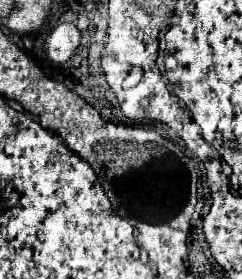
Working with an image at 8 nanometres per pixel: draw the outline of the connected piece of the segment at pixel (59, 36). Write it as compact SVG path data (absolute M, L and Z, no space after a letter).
M59 24L49 34L49 38L45 42L45 50L53 62L63 64L63 62L71 60L79 42L81 42L81 34L75 24Z

